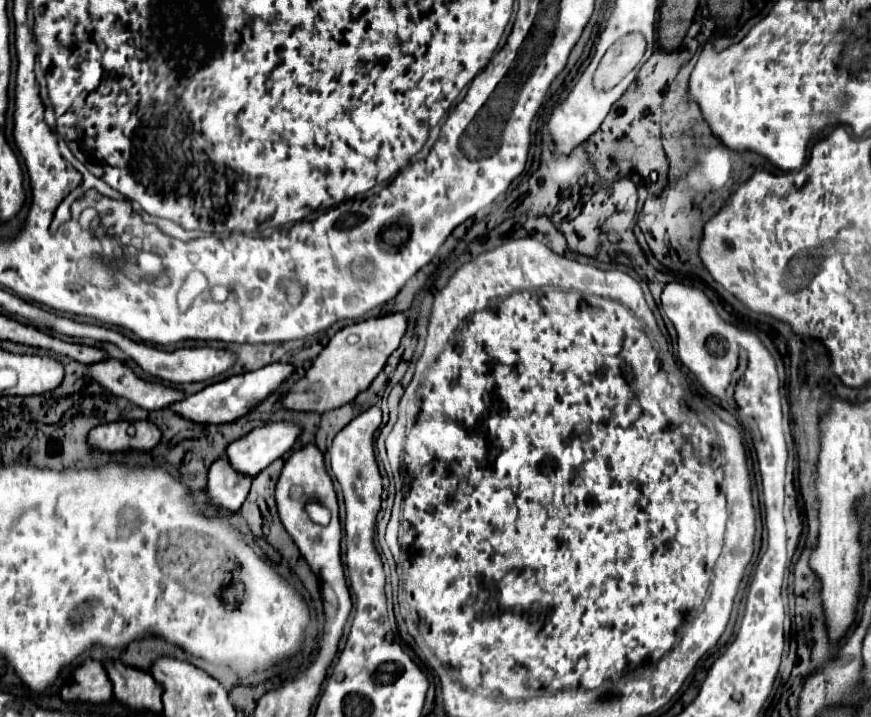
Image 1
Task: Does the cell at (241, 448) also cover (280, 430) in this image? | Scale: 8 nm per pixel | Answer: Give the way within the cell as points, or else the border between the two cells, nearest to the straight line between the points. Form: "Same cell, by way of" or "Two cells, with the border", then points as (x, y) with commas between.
Same cell, by way of (259, 435)

